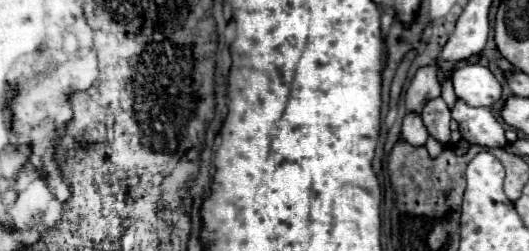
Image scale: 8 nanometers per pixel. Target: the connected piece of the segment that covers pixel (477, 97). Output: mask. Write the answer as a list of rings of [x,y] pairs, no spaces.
[[[467,65],[455,71],[453,87],[457,97],[473,107],[493,107],[503,95],[497,77],[483,65]]]

